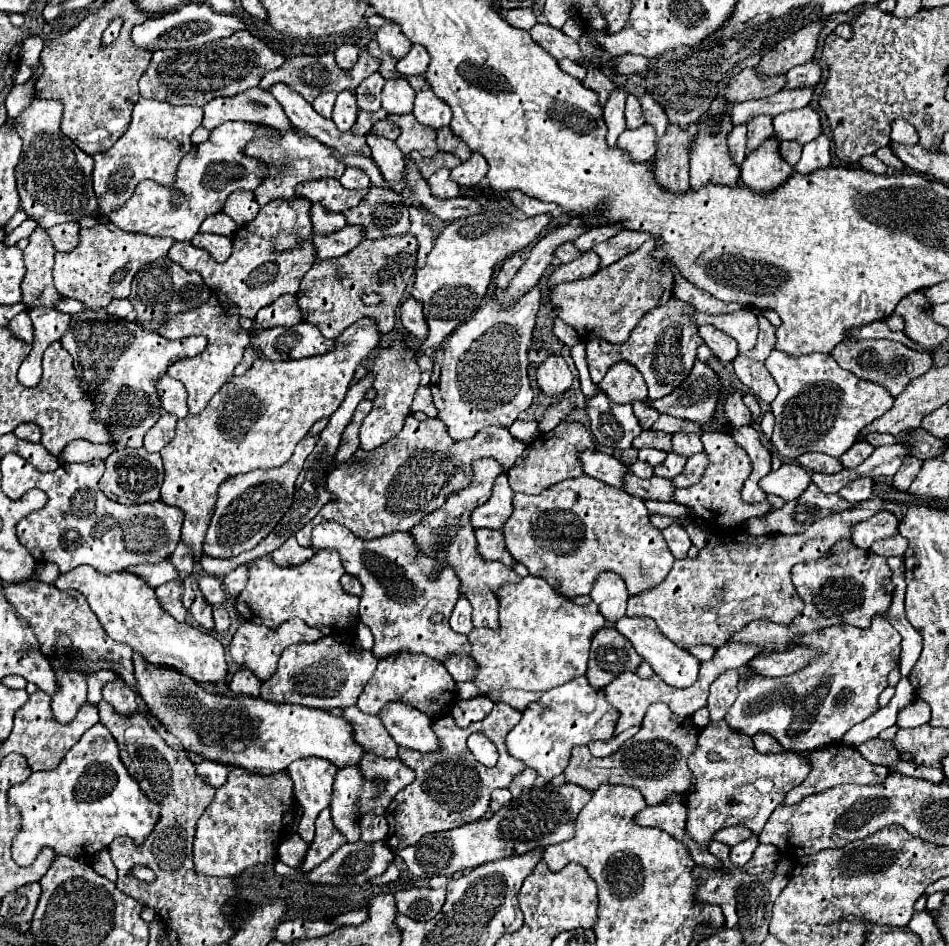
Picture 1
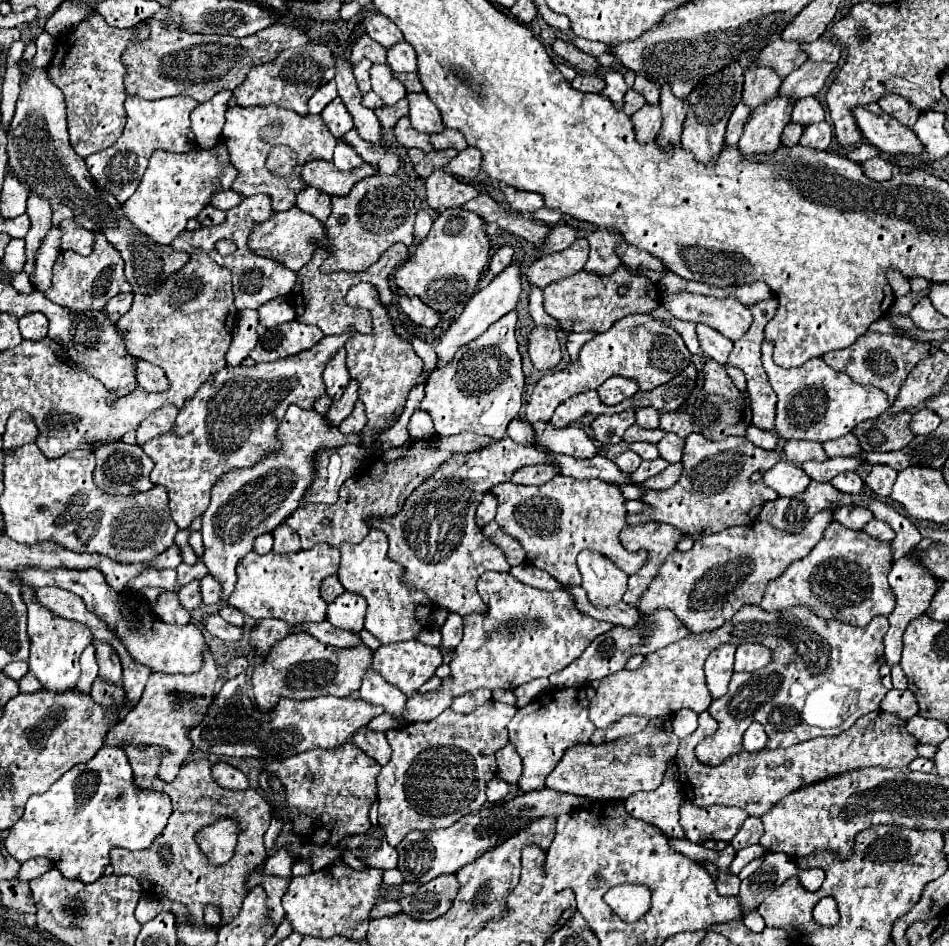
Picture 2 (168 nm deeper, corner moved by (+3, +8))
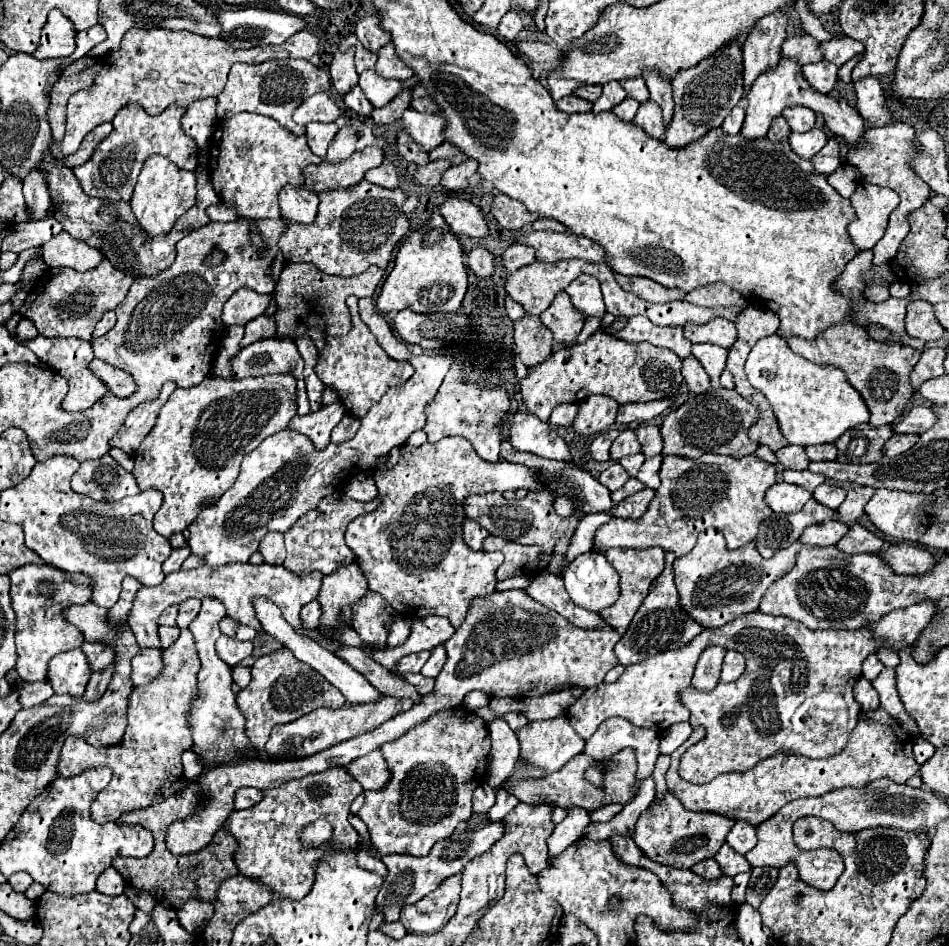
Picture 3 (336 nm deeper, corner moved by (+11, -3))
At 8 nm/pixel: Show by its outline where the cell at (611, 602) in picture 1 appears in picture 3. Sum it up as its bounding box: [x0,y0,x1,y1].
[562,551,620,611]

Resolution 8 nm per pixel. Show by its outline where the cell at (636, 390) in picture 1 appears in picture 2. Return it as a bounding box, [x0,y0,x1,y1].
[596,376,638,404]

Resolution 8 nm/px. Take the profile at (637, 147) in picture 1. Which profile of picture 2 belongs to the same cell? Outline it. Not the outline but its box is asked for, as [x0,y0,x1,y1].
[632,104,662,144]

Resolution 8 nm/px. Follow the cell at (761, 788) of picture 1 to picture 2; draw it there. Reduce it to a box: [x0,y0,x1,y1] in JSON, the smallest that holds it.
[676,710,916,816]

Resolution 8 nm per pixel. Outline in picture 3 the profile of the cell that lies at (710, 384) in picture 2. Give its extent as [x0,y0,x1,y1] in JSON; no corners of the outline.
[682,355,712,395]

